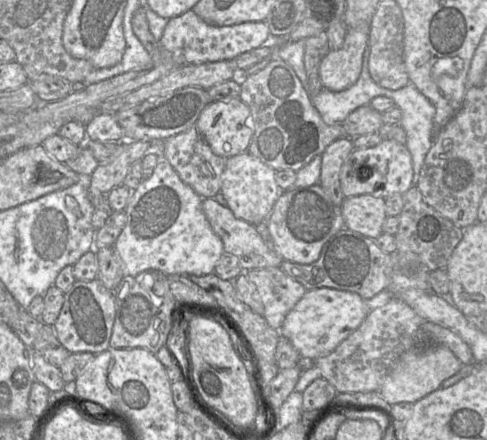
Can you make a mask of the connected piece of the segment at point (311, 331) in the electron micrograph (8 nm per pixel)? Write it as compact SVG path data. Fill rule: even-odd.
M328 287L306 290L286 315L279 331L291 342L304 363L313 363L331 353L361 325L369 312L365 299L355 292Z

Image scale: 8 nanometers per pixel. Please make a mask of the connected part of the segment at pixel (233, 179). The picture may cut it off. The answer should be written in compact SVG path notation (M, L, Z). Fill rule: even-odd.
M248 151L226 159L225 168L221 175L220 193L237 218L254 226L267 220L275 202L282 194L282 189L276 183L275 172L276 170Z

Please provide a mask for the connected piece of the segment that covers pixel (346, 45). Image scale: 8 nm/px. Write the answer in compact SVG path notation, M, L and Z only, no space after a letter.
M370 24L348 29L341 48L329 51L323 58L319 78L324 89L340 92L356 83L368 46L369 28Z

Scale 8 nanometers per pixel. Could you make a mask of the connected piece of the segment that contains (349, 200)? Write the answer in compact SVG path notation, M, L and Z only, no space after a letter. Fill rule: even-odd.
M368 194L345 197L341 209L345 228L372 240L383 233L382 225L387 218L384 198Z

